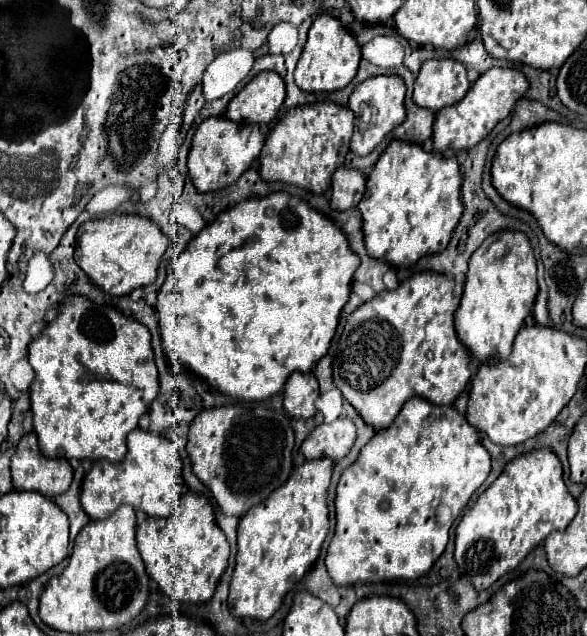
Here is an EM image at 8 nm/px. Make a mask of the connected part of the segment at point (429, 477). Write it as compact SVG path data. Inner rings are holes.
M412 397L412 399L408 399L408 403L404 403L404 407L400 409L400 415L396 415L394 423L392 423L390 427L378 431L378 433L362 447L360 457L358 457L348 469L344 469L344 473L342 473L342 477L340 477L340 483L338 483L338 497L336 497L336 533L334 533L334 537L332 537L332 543L330 543L330 547L328 547L328 557L326 557L326 565L328 565L328 575L330 575L330 579L332 579L336 585L352 585L352 583L356 583L358 579L372 579L372 577L376 577L376 581L394 581L399 579L418 579L418 577L426 575L426 573L430 571L430 567L434 565L434 561L442 555L442 551L444 551L444 547L446 547L446 543L448 543L450 525L452 525L452 521L446 523L446 525L440 525L440 523L436 521L436 517L434 517L436 507L438 507L440 503L450 505L450 507L452 507L452 515L458 517L458 513L468 505L470 497L472 497L474 491L486 481L488 475L490 475L490 453L488 453L486 447L482 445L478 431L466 421L466 417L464 417L462 413L458 413L452 405L440 407L440 405L428 403L424 397ZM372 549L376 549L376 567L372 567L370 573L356 569L360 563L364 563L364 561L368 559L368 553L370 553Z

